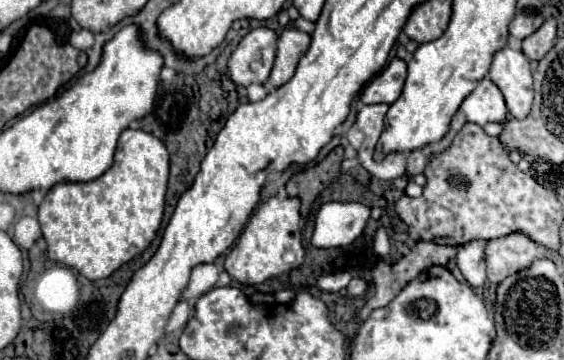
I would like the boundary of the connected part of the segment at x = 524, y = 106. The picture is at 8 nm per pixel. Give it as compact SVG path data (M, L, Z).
M503 47L493 55L489 79L501 89L507 109L515 119L523 119L533 103L531 61L523 51Z

